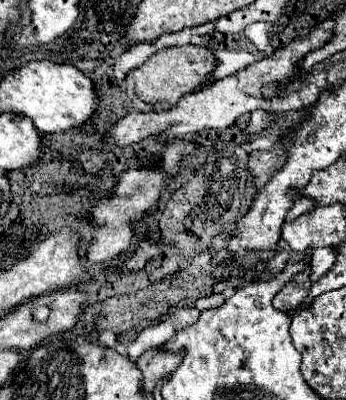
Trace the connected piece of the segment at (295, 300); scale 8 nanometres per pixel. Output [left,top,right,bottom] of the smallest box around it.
[272,266,312,312]

